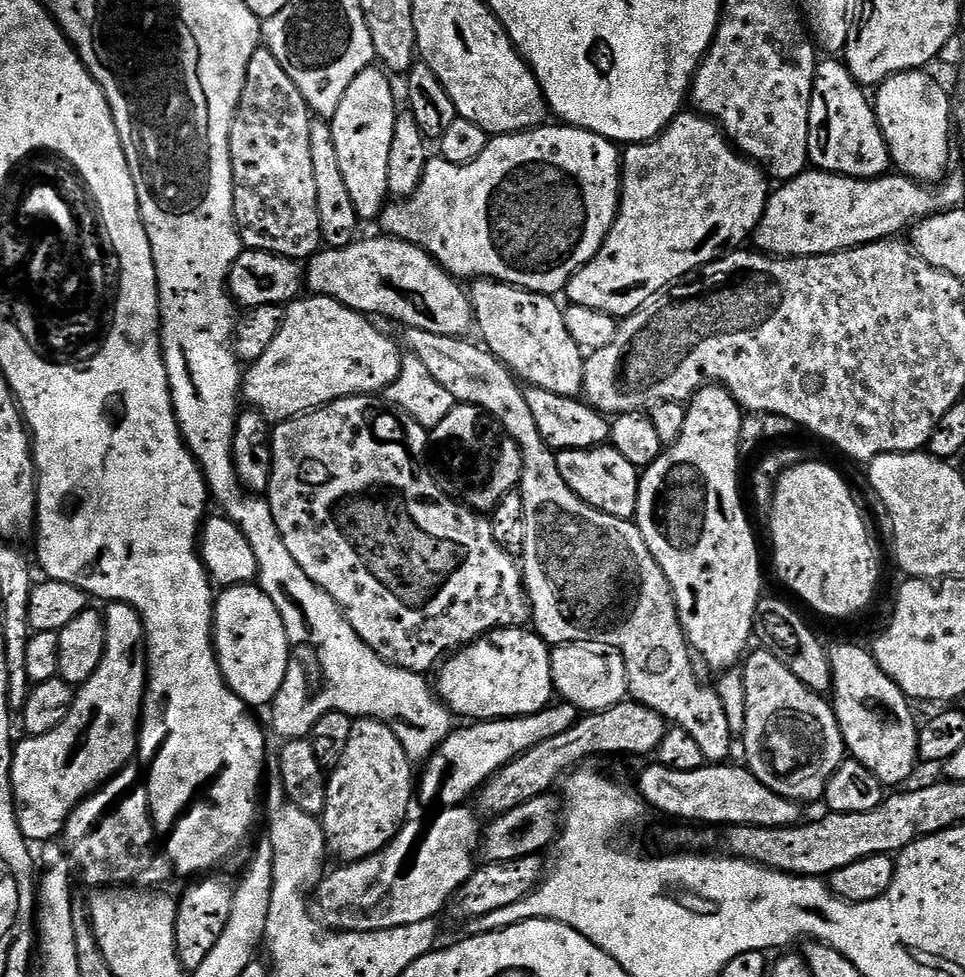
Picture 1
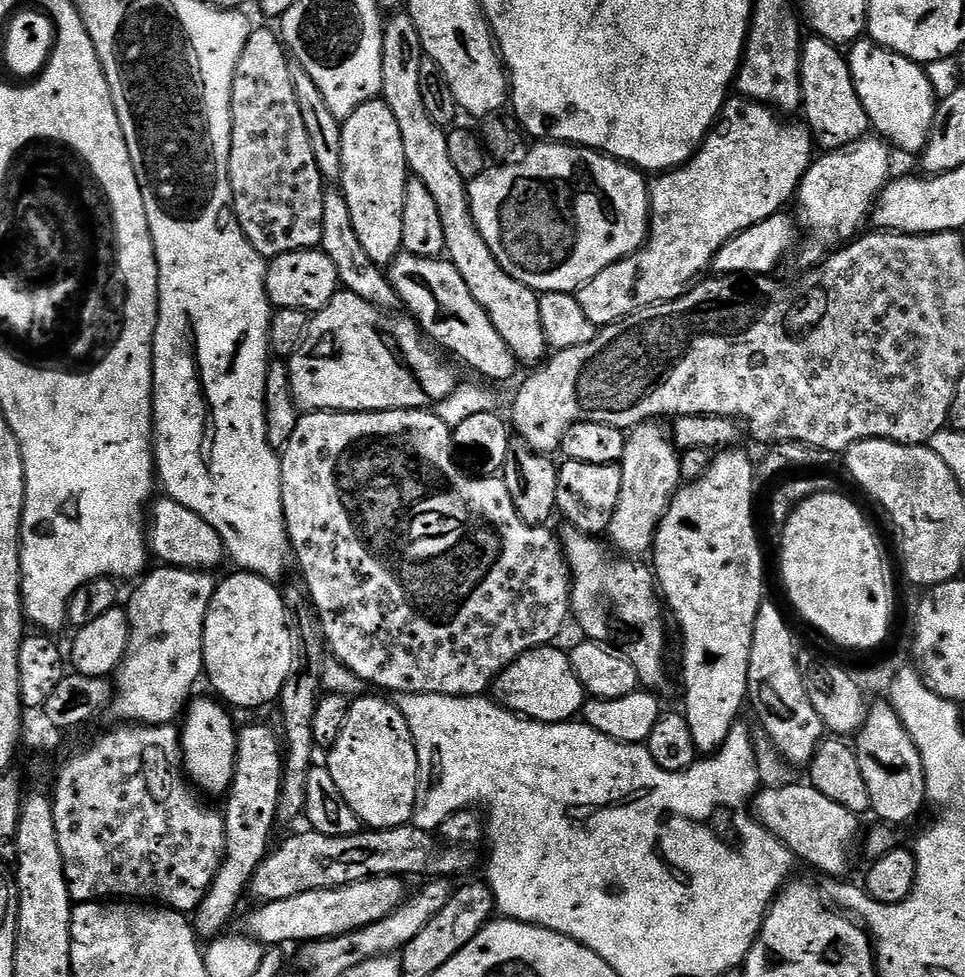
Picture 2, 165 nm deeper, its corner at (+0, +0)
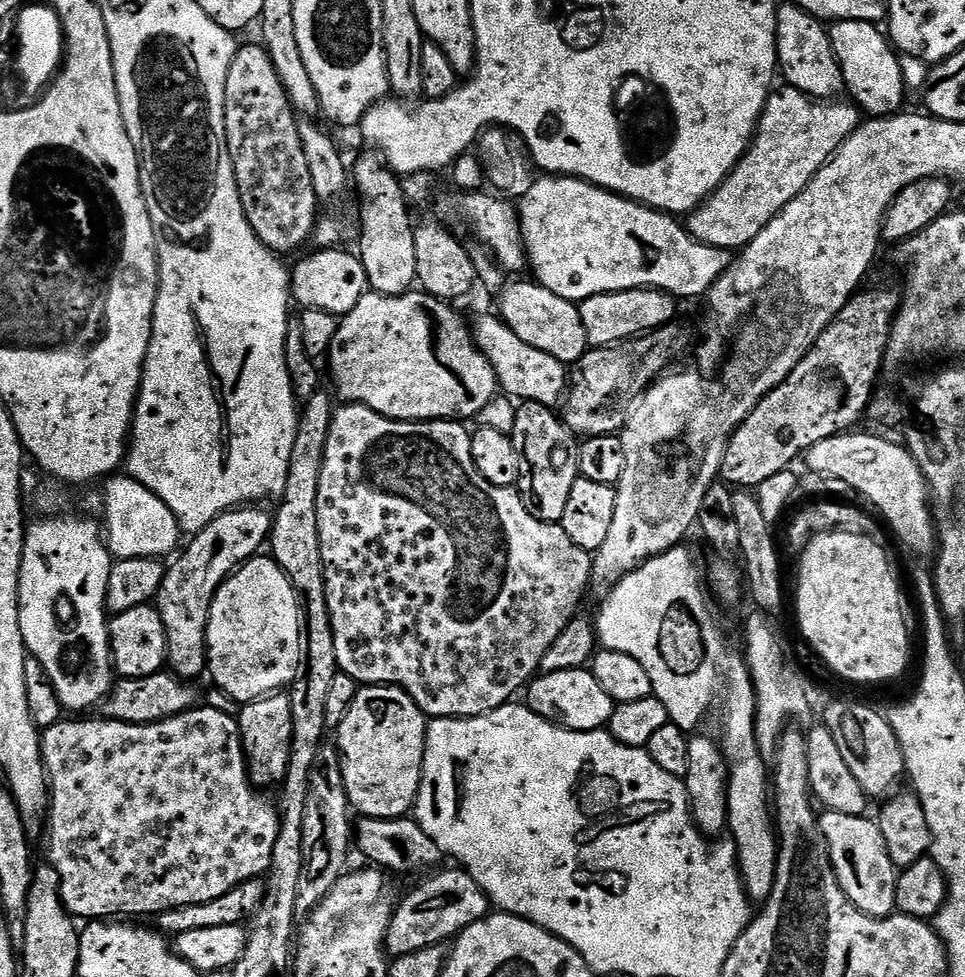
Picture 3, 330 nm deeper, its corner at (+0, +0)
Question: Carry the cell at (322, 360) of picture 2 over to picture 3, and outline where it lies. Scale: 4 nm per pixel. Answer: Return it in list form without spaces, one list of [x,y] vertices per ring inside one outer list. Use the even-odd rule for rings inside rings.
[[[371,290],[364,293],[362,298],[358,298],[358,306],[350,310],[340,320],[338,332],[334,334],[332,348],[329,349],[326,363],[332,367],[332,384],[336,387],[335,395],[341,396],[341,401],[354,404],[364,404],[370,410],[382,414],[391,420],[455,420],[457,422],[467,421],[475,418],[485,406],[498,394],[496,375],[490,366],[490,362],[482,354],[482,350],[476,344],[476,338],[471,327],[464,325],[464,320],[455,312],[453,305],[447,300],[440,300],[436,296],[431,296],[429,292],[423,290],[409,290],[401,296],[387,296],[381,292]]]

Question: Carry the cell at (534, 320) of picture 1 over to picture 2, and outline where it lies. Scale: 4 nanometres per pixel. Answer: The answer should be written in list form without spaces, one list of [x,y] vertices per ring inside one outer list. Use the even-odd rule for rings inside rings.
[[[407,11],[395,13],[392,21],[384,24],[384,41],[382,42],[382,90],[380,96],[394,110],[394,118],[398,118],[398,130],[402,134],[402,150],[406,150],[408,171],[422,182],[434,197],[438,205],[438,214],[442,214],[442,230],[446,234],[446,256],[451,260],[458,274],[462,274],[462,282],[470,286],[470,294],[474,294],[474,302],[486,310],[490,322],[494,322],[494,330],[506,346],[515,354],[521,365],[536,366],[549,355],[550,345],[542,330],[542,314],[540,313],[540,296],[518,282],[494,258],[490,246],[476,229],[476,223],[468,201],[468,186],[458,174],[454,161],[450,158],[448,132],[430,118],[426,106],[422,103],[422,89],[418,83],[418,73],[426,58],[424,47],[418,38],[418,30],[414,26]]]

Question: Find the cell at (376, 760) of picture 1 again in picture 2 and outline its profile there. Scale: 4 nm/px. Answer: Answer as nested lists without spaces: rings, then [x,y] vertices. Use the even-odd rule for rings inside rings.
[[[384,694],[364,695],[352,700],[338,742],[327,749],[326,767],[338,790],[342,790],[342,798],[350,802],[350,810],[354,810],[365,829],[397,828],[416,815],[416,802],[421,793],[420,759],[410,726],[402,718],[395,699]]]

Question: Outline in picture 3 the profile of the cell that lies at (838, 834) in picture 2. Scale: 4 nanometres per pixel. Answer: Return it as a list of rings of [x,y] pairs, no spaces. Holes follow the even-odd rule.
[[[825,811],[820,816],[820,829],[828,843],[840,889],[848,895],[848,901],[868,916],[890,916],[897,911],[898,869],[886,850],[879,823],[875,819],[868,819],[867,815],[851,816]]]

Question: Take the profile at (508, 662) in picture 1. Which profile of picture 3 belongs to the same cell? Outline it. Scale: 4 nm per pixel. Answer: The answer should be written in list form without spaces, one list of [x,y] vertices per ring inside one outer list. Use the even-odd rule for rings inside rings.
[[[587,667],[567,668],[537,675],[527,685],[526,703],[542,718],[576,732],[599,732],[612,719],[614,701]]]

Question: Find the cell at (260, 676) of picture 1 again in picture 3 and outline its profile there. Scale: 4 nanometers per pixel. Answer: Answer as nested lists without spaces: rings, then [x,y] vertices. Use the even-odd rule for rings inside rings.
[[[257,554],[216,591],[208,615],[207,671],[230,699],[243,706],[287,689],[296,679],[301,659],[302,625],[296,592],[275,560]]]

